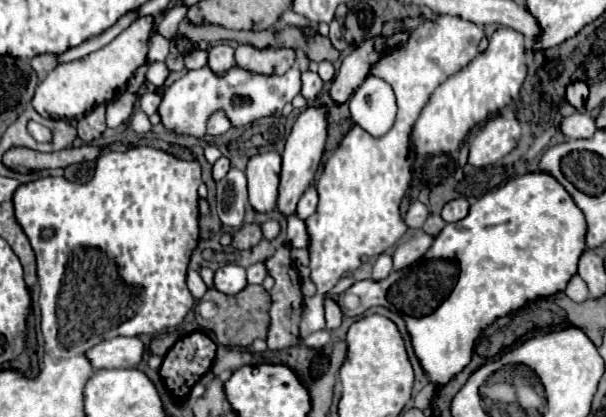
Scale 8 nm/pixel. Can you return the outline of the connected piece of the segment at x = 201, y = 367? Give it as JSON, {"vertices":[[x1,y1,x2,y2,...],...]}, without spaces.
{"vertices":[[199,330,191,332,187,336,179,338,173,344,173,348,165,354,165,360,161,364,161,378,165,380,171,394,177,394,177,398,183,400,183,398,187,398,191,386,211,368,213,360,215,360,215,344,213,344,213,340,205,332,199,332]]}

